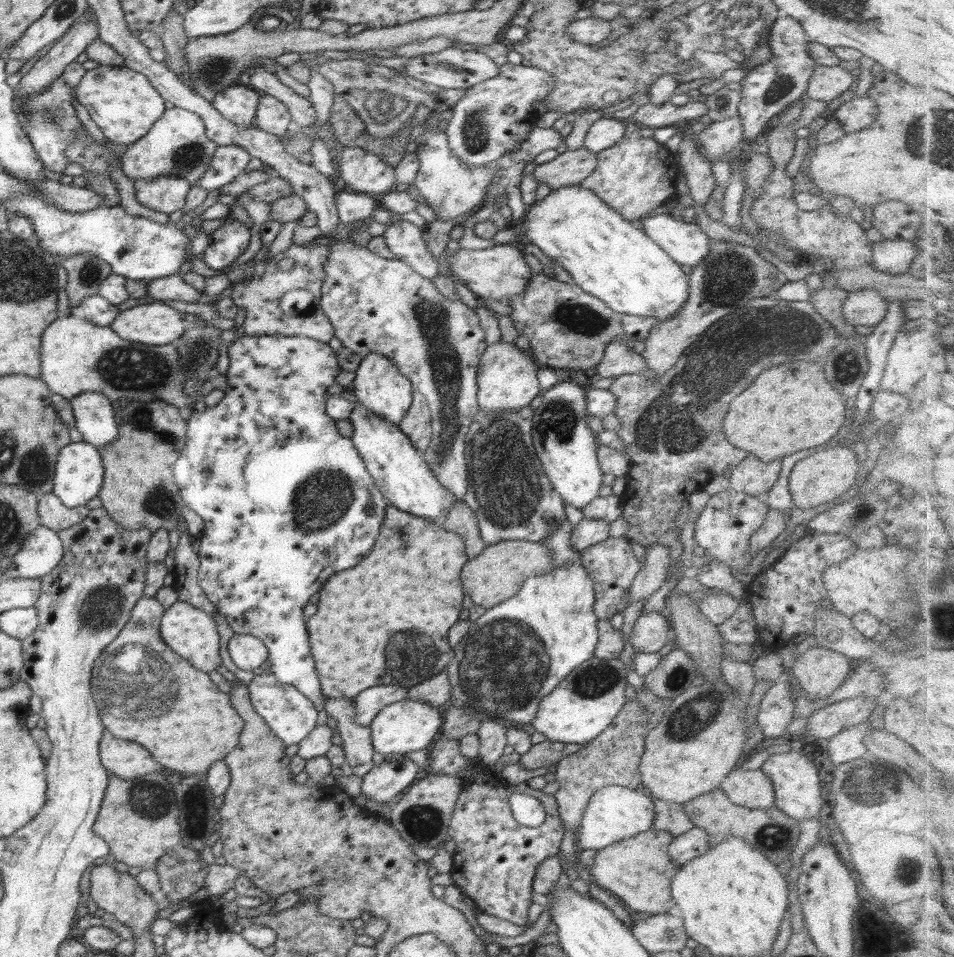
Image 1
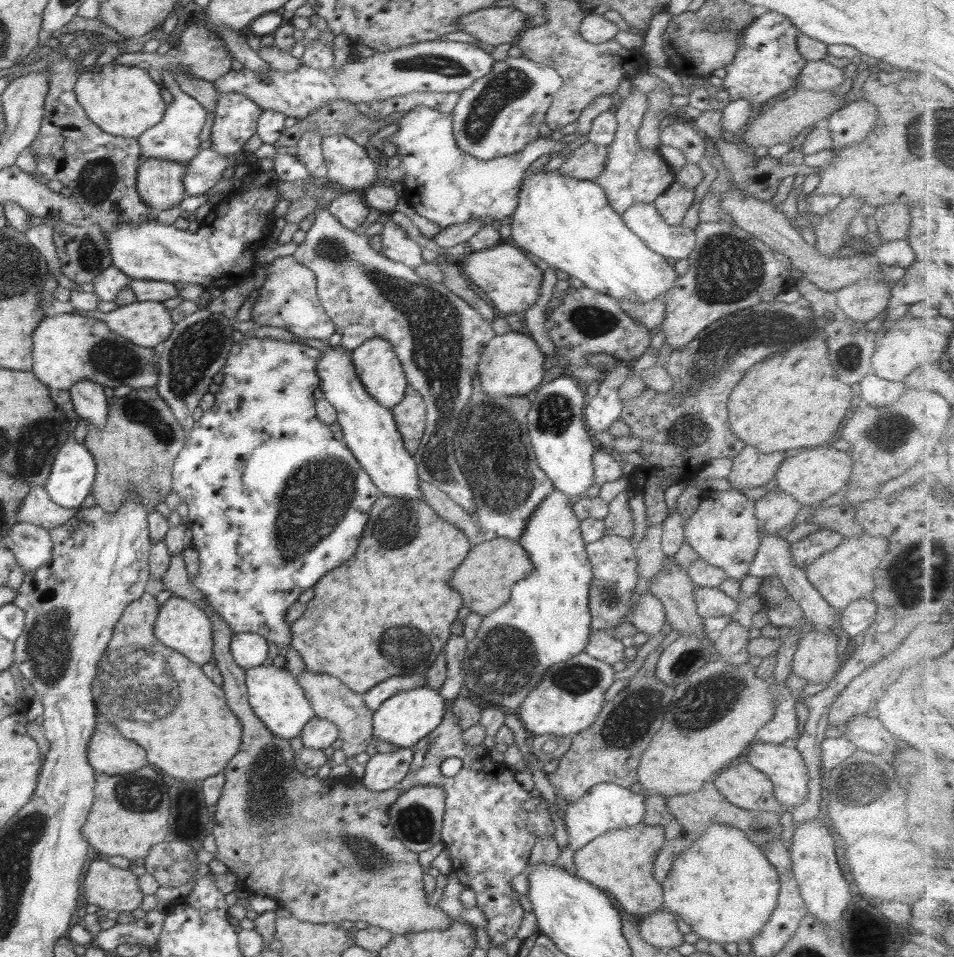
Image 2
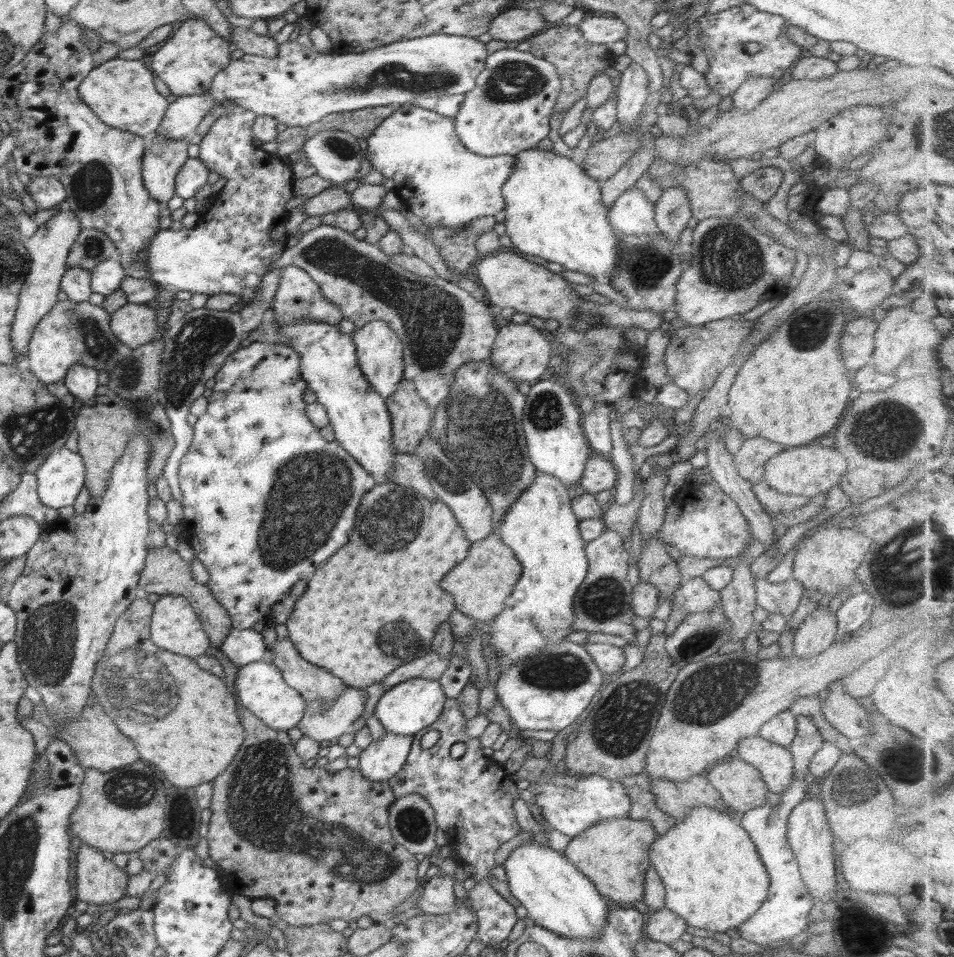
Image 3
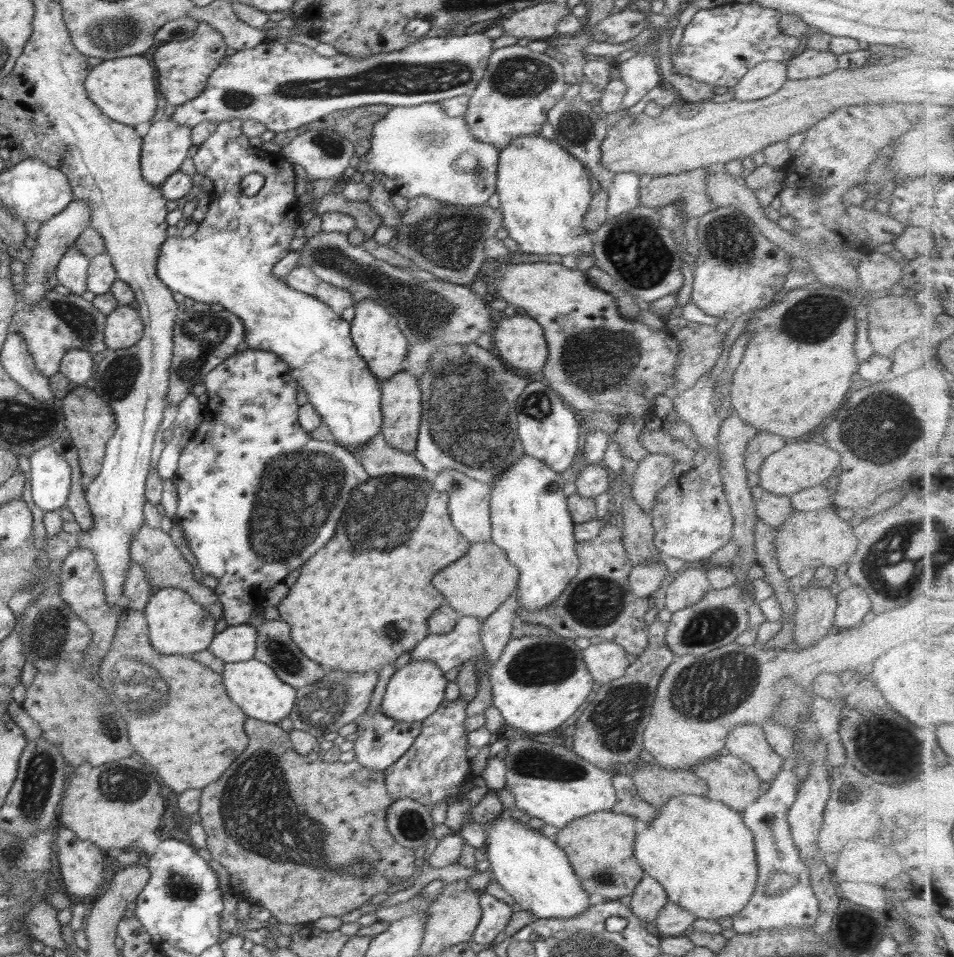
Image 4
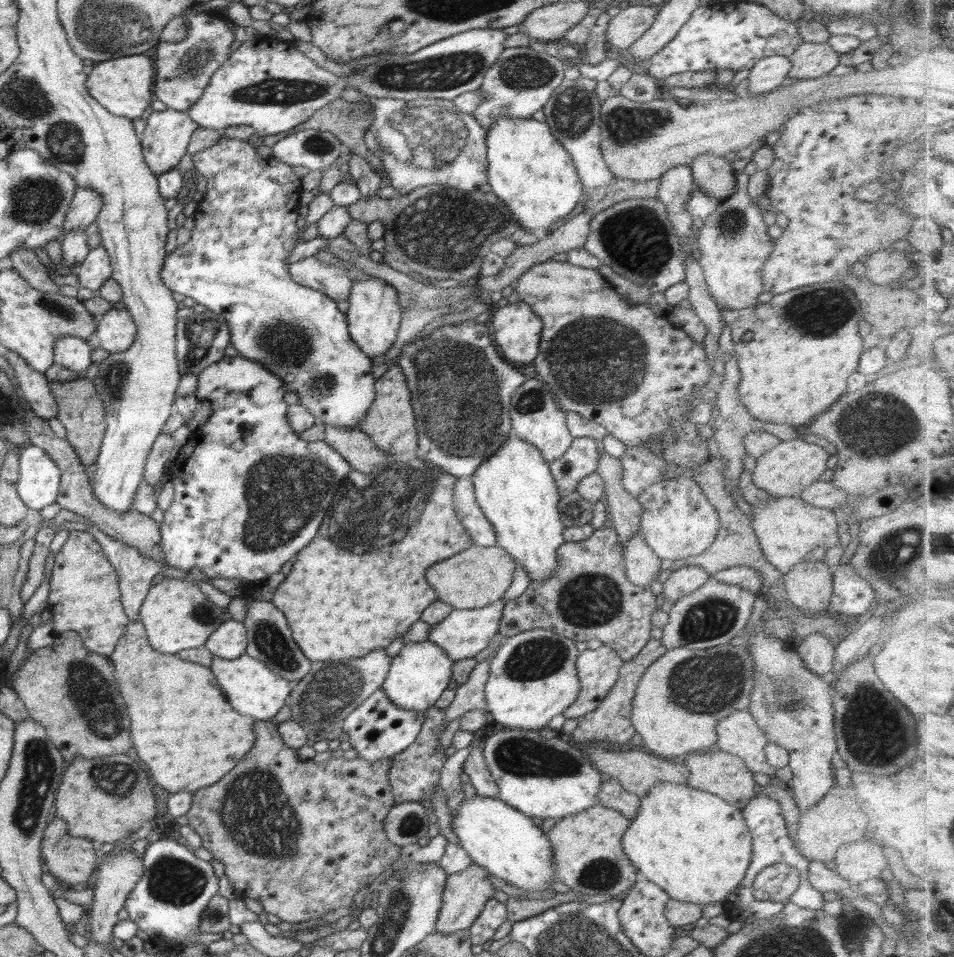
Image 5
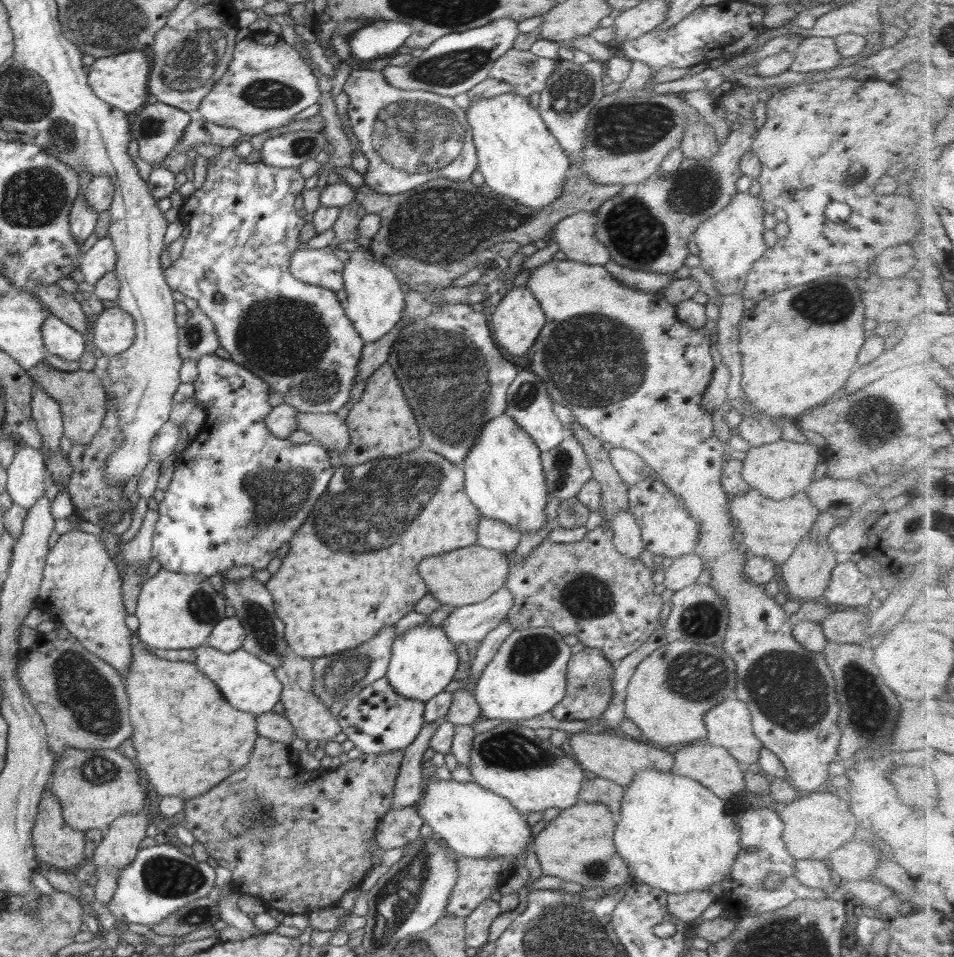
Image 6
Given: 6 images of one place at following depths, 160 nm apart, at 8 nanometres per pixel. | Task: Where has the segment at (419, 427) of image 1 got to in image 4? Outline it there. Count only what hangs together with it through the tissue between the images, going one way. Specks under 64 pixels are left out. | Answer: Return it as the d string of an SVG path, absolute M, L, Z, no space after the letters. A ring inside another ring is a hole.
M400 371L380 382L382 426L381 435L392 448L405 453L416 450L422 412L422 397L419 380L406 371Z

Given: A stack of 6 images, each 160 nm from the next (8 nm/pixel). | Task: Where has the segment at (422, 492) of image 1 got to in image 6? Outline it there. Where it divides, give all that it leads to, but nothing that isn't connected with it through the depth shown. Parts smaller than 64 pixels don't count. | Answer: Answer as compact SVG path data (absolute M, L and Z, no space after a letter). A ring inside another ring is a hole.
M238 144L222 148L222 151L212 157L212 162L208 163L207 176L200 189L183 202L179 208L179 221L188 228L188 236L184 241L184 246L179 258L163 270L164 278L170 288L182 292L184 296L194 299L199 306L199 310L213 322L216 334L218 335L220 346L230 354L231 360L236 365L243 366L246 370L267 382L271 389L278 394L282 394L284 403L293 406L300 412L311 413L336 413L350 400L350 391L355 382L358 370L358 361L363 349L363 338L358 334L352 321L348 318L345 309L340 305L338 297L332 290L299 282L292 276L289 269L289 260L292 253L299 247L299 234L305 220L296 213L294 202L304 188L306 179L301 176L298 168L282 168L270 166L262 161L257 163L246 163L245 158L236 153Z

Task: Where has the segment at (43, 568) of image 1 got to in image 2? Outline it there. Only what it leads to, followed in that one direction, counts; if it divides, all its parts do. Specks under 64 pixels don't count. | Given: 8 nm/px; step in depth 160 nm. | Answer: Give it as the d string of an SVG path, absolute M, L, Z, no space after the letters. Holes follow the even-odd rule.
M19 522L11 526L8 536L4 536L4 548L10 550L18 564L27 573L39 569L48 559L52 558L52 539L47 528L28 522Z

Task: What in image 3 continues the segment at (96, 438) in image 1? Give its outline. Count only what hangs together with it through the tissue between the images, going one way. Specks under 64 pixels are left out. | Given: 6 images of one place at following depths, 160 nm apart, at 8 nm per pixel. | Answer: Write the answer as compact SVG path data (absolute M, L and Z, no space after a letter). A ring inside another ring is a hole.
M72 364L63 378L65 387L84 405L95 405L93 398L98 388L98 372L91 366Z

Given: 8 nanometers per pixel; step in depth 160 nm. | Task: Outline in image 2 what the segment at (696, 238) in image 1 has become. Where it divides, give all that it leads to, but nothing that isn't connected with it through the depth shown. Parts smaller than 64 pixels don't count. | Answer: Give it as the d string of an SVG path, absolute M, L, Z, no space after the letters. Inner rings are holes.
M653 203L633 204L621 217L624 224L640 237L650 250L666 258L684 260L694 250L695 230L682 223L678 226L669 225Z

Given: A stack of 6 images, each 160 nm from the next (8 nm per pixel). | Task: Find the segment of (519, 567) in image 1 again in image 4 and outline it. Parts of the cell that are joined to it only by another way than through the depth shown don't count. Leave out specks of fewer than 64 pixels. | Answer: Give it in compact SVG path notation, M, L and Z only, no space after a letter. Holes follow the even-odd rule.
M491 541L472 543L457 562L452 562L432 578L432 584L443 595L453 610L464 616L484 620L518 588L519 570L508 561L504 550Z

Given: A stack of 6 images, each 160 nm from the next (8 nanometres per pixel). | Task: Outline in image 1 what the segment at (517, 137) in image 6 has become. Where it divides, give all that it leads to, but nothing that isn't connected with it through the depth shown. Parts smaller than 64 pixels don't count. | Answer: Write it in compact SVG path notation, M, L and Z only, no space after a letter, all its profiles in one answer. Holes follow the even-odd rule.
M580 185L563 186L557 188L556 190L551 190L541 201L531 204L529 206L529 211L524 219L518 222L528 242L538 246L548 258L555 260L560 263L560 266L564 267L564 270L568 271L568 274L572 276L573 283L576 284L581 290L588 294L592 294L601 301L604 301L613 311L618 314L633 314L634 316L653 316L657 320L663 321L664 319L670 318L675 315L680 307L687 301L690 288L689 288L689 276L686 275L680 265L674 262L664 250L658 246L651 238L648 238L642 229L638 229L632 225L632 222L625 219L621 214L618 214L611 206L605 205L594 192L588 190L587 188L581 187Z

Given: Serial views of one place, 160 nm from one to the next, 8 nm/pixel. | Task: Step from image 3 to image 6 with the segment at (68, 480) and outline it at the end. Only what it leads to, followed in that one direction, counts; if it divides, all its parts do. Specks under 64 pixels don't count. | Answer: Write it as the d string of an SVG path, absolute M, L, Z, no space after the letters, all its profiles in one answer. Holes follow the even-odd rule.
M28 446L15 452L7 468L7 490L12 501L27 510L46 494L49 473L43 453Z

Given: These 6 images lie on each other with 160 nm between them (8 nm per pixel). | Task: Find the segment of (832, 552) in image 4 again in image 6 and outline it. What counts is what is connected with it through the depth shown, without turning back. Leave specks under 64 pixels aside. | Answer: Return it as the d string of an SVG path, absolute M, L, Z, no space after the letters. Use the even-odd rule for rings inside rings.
M755 489L748 494L734 495L728 503L730 515L738 521L737 532L742 535L742 545L755 556L764 556L774 564L788 561L802 538L810 537L809 532L822 512L818 511L805 492L776 501L768 499Z

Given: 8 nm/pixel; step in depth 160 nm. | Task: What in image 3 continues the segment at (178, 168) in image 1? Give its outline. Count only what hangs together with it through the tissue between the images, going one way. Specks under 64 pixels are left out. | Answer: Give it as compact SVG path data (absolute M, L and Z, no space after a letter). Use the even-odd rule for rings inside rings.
M431 35L424 36L421 38L414 38L411 40L404 40L401 42L396 42L387 46L382 46L376 49L364 51L364 52L349 52L342 54L340 52L328 52L322 56L322 53L313 53L310 50L306 50L304 46L301 46L297 41L288 41L284 44L278 46L277 51L278 56L276 58L264 58L262 56L256 56L255 54L246 54L240 58L240 60L232 60L228 67L224 70L220 70L214 78L212 78L212 84L209 86L209 90L201 95L184 95L178 96L174 102L168 105L166 109L164 118L161 120L161 126L155 132L156 135L162 136L162 138L168 138L168 140L184 140L190 142L196 133L198 125L203 121L203 118L209 113L211 108L215 108L217 104L219 106L229 108L231 105L241 106L246 110L251 110L257 116L268 115L274 117L280 124L286 124L288 127L300 127L308 126L312 123L317 123L322 118L326 117L332 113L338 112L348 112L352 110L368 109L375 106L390 106L390 104L406 104L412 102L415 98L420 96L440 96L442 94L466 94L470 92L474 87L479 86L476 78L484 71L486 68L486 60L488 58L488 53L485 44L479 42L474 38L469 37L458 37L450 35Z

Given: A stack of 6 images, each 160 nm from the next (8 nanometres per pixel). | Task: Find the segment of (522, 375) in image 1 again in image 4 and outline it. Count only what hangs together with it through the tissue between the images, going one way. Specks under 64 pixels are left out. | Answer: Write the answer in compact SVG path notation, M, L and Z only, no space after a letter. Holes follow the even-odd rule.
M518 313L500 318L492 330L492 344L502 360L520 370L527 370L530 374L540 372L549 355L543 328L532 317Z

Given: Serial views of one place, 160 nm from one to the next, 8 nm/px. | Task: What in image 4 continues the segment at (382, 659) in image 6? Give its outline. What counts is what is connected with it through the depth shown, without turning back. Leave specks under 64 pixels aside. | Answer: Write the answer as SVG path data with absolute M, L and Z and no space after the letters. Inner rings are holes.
M328 667L324 669L324 676L320 680L296 689L296 698L289 714L294 729L308 731L316 738L320 736L331 738L345 724L356 722L370 706L370 698L378 680L375 670L349 673Z

